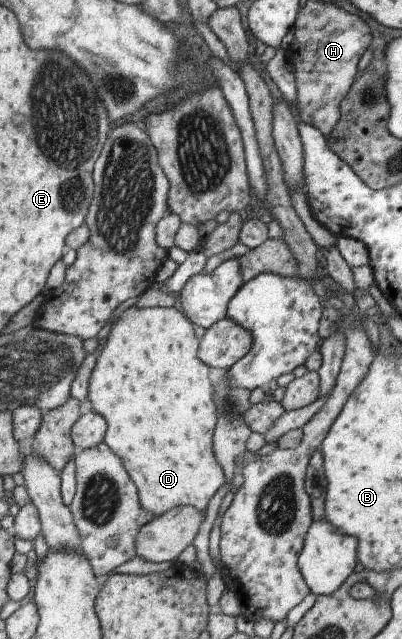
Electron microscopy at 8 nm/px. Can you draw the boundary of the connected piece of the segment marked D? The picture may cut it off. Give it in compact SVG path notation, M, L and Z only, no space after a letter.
M129 306L110 326L109 333L103 340L103 347L98 349L95 364L89 375L86 399L89 400L91 410L98 413L106 421L103 443L119 459L121 465L126 469L129 479L136 485L140 506L150 511L154 517L180 505L192 505L203 512L209 498L224 483L223 470L213 459L213 453L211 453L211 433L213 433L216 422L216 413L212 400L213 389L211 388L211 381L209 381L209 366L197 357L197 350L198 339L193 334L192 323L177 309L159 306L152 308Z

